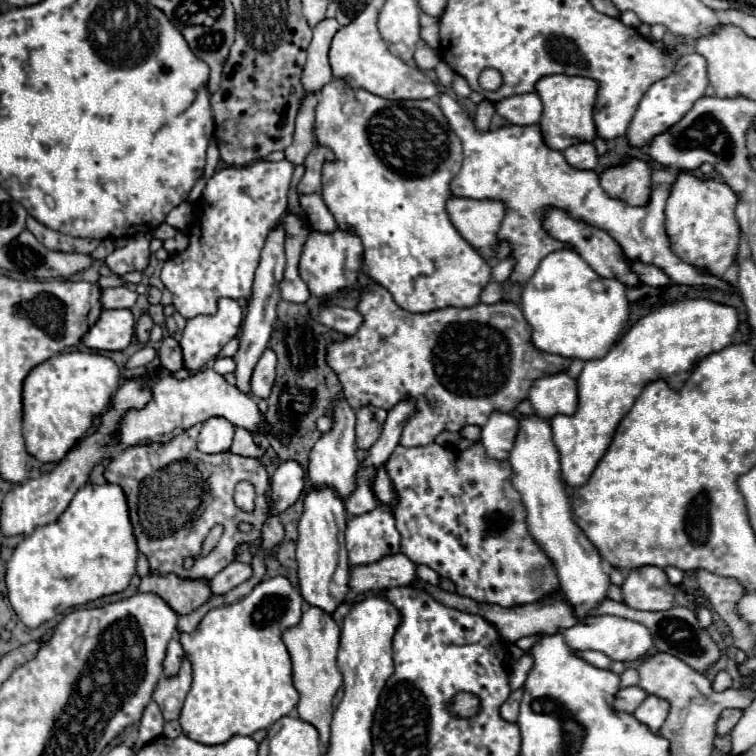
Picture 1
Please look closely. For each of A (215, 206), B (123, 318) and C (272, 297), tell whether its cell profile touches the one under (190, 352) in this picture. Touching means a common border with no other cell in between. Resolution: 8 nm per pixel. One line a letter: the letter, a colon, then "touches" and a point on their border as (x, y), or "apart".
A: touches (216, 308)
B: apart
C: touches (241, 323)

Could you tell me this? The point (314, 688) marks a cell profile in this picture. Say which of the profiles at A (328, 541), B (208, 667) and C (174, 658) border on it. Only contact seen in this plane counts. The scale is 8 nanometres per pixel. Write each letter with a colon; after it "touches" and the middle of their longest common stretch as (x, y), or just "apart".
A: touches (319, 608)
B: touches (290, 657)
C: apart

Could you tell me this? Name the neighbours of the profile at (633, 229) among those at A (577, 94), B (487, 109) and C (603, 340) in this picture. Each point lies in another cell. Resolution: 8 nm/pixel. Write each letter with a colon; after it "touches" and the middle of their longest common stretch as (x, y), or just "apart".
A: touches (544, 140)
B: touches (477, 128)
C: touches (543, 258)

